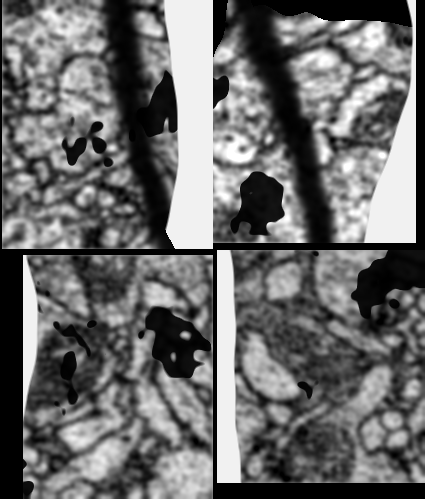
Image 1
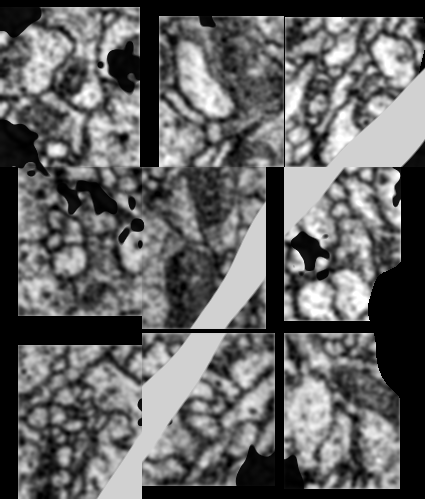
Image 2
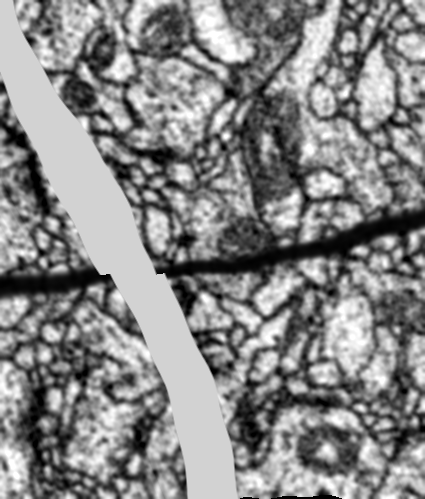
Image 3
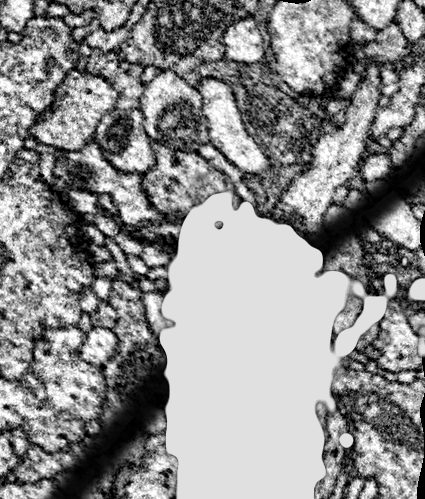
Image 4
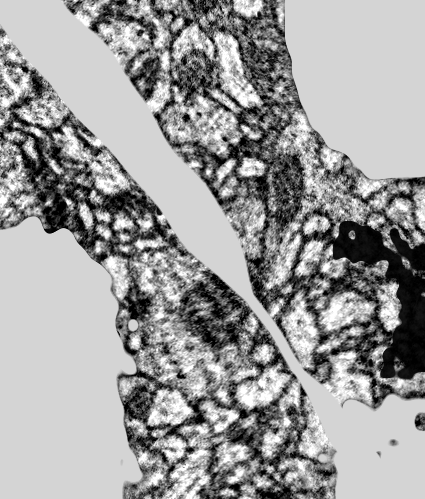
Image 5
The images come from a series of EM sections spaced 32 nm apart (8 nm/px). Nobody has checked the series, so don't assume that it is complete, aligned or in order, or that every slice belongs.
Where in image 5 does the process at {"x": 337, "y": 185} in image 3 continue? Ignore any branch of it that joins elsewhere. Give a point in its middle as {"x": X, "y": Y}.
{"x": 317, "y": 224}

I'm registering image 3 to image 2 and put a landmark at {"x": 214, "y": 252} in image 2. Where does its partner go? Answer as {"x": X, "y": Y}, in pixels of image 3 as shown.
{"x": 271, "y": 229}

